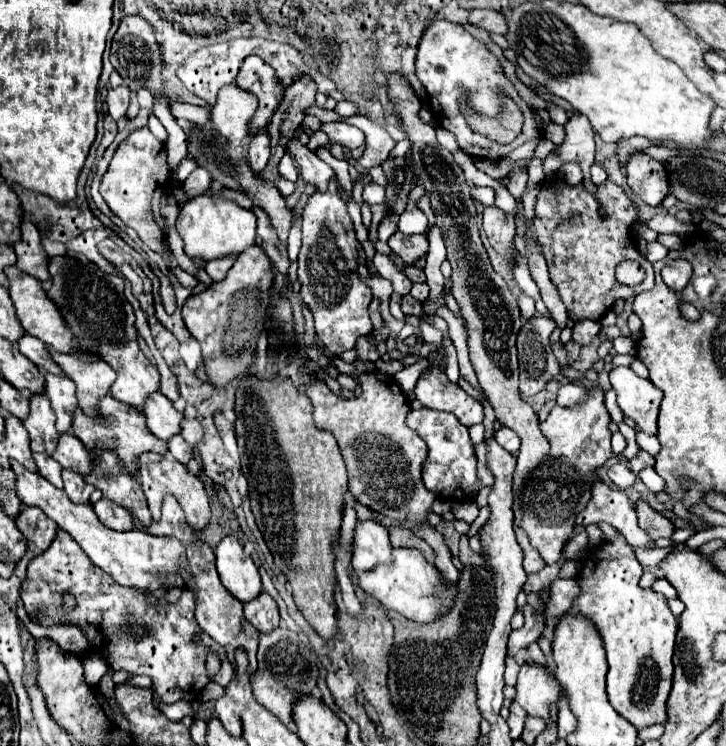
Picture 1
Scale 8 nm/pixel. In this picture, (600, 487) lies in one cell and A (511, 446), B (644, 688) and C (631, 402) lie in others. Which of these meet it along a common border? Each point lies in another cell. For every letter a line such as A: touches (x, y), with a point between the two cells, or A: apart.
A: apart
B: touches (626, 539)
C: apart

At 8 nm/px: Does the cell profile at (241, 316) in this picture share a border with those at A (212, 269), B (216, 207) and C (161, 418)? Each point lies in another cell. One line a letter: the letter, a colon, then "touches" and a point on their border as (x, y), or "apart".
A: touches (227, 271)
B: touches (246, 249)
C: apart

